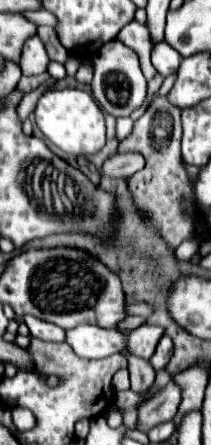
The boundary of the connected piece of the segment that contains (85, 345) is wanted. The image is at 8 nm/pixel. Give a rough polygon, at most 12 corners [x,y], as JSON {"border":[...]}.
{"border":[[92,324],[66,330],[80,358],[122,352],[122,332]]}

